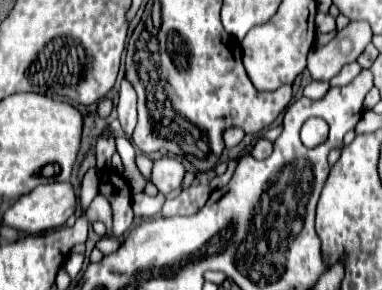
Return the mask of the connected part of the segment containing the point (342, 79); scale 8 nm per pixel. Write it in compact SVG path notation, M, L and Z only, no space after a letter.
M358 62L346 64L346 66L340 70L340 74L330 80L330 86L346 86L348 82L352 82L352 80L360 74L360 70L362 70L362 68L360 68Z

